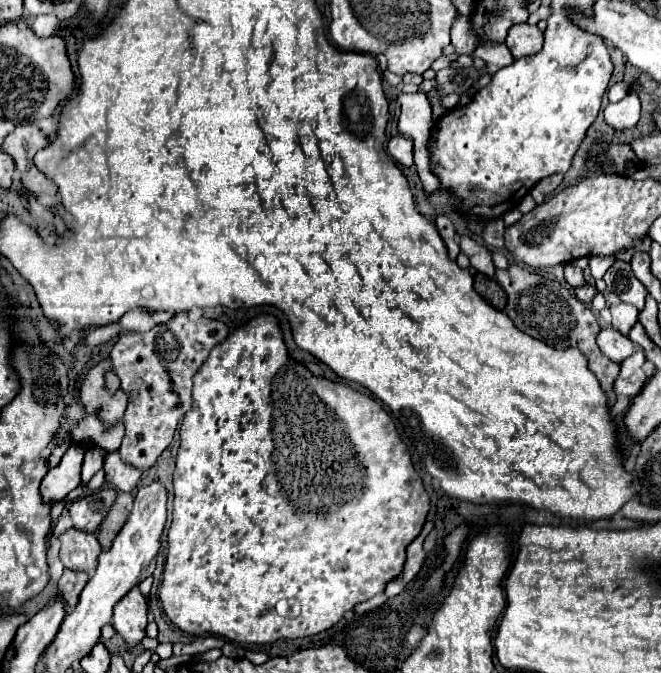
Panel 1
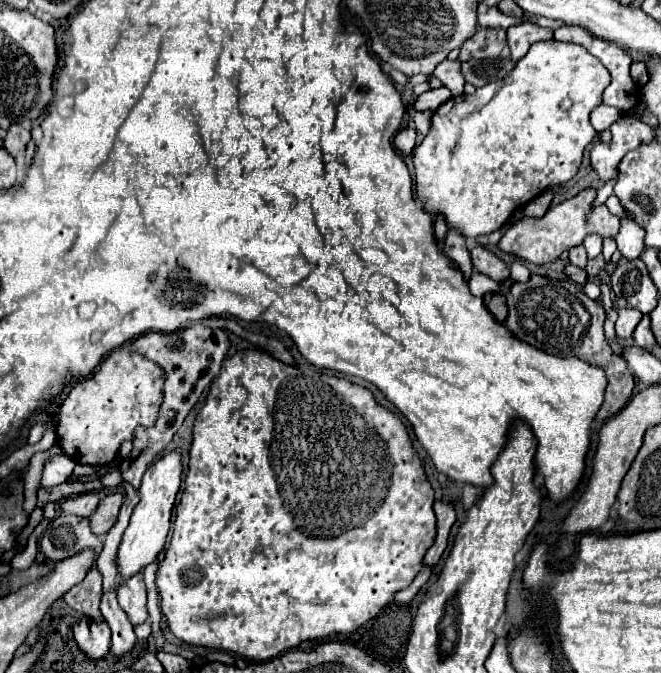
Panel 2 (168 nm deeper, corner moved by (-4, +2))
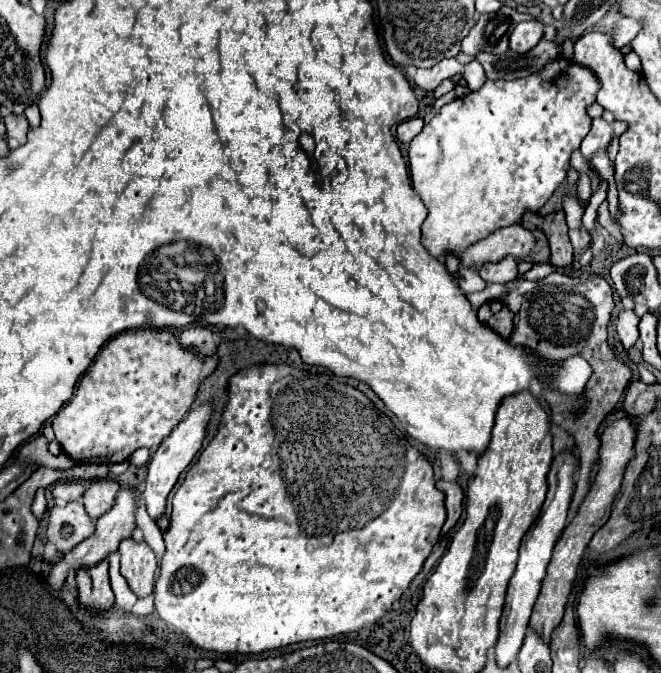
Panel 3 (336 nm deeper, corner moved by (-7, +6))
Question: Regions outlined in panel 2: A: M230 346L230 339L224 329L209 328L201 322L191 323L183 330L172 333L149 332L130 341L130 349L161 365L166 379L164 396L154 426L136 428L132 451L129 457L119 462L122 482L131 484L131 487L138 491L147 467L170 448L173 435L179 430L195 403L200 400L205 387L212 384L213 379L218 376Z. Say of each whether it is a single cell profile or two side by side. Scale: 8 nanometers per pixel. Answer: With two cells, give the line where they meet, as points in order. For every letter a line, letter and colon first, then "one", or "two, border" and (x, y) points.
A: one

